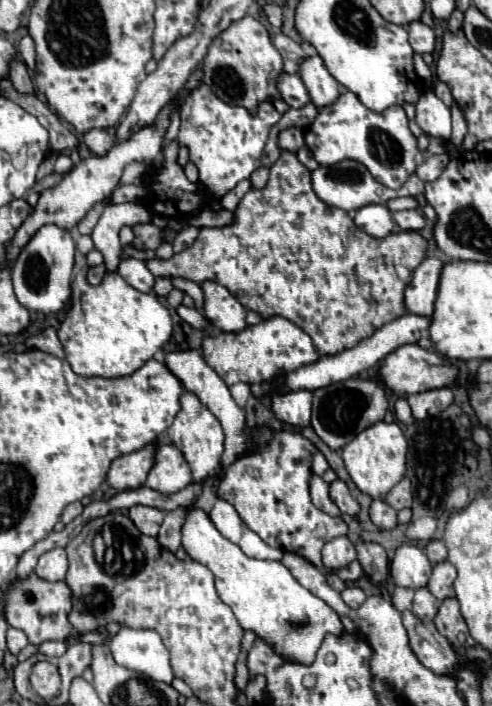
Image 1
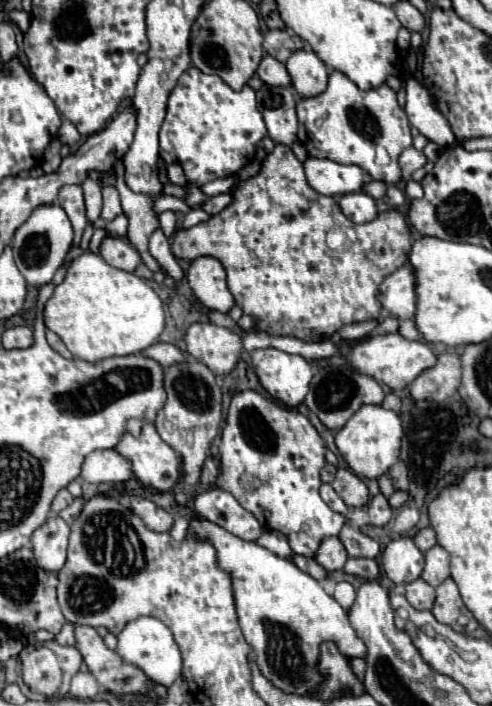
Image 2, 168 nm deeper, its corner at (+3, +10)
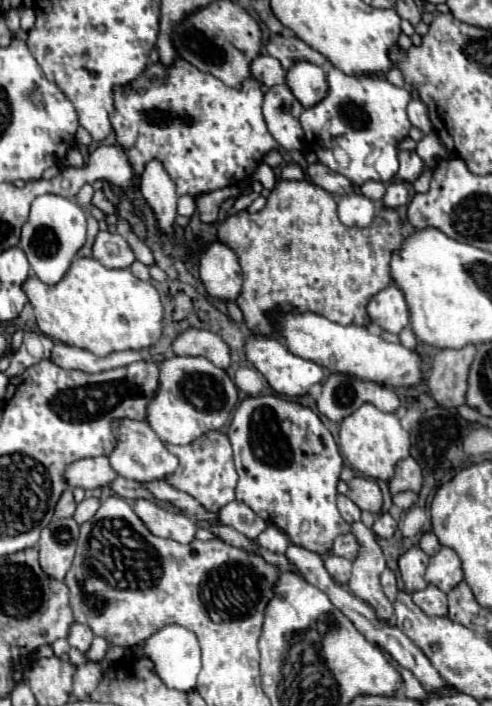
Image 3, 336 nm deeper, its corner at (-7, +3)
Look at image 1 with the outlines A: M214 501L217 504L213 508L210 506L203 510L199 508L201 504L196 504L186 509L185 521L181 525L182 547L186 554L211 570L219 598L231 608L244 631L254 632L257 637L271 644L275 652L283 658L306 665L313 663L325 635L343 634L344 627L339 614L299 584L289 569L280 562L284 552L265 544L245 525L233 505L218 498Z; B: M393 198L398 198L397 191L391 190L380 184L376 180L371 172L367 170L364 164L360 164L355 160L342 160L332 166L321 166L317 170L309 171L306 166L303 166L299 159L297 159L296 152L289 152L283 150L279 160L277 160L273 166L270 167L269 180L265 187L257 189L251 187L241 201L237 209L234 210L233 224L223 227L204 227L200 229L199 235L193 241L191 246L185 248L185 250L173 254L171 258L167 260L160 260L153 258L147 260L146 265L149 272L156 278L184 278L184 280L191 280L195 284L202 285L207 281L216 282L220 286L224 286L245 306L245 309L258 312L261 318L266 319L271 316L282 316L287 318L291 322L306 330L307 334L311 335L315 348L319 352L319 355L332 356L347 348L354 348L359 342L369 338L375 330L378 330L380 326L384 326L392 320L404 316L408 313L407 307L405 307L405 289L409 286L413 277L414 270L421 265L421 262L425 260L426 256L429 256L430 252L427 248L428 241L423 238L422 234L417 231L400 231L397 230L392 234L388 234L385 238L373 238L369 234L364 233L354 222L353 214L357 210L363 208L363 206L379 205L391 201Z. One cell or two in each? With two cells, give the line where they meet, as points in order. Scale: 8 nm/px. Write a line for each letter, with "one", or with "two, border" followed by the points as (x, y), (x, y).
A: two, border (209, 508), (208, 517), (216, 529), (245, 554), (251, 557), (279, 561)
B: two, border (311, 171), (310, 181), (312, 189), (328, 205), (344, 209), (352, 214)

